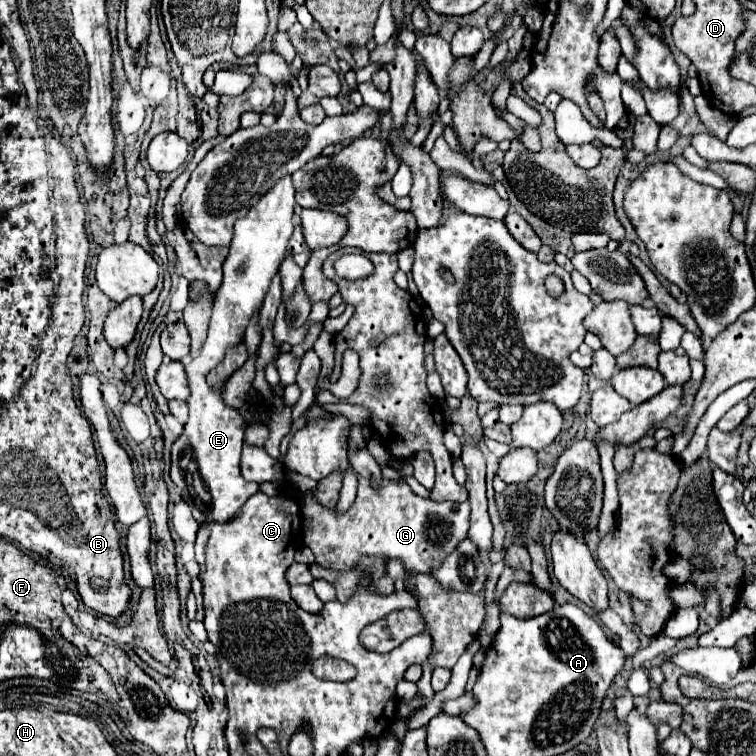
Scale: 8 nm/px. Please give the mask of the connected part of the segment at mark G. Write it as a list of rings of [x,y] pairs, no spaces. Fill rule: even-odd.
[[[359,477],[357,499],[345,515],[326,510],[313,495],[305,493],[301,513],[306,523],[304,545],[311,545],[315,562],[327,569],[349,571],[357,567],[363,555],[383,557],[385,561],[399,559],[405,569],[405,589],[415,595],[419,575],[435,575],[443,559],[467,537],[469,505],[465,503],[435,503],[433,499],[417,497],[405,481],[383,481],[381,491],[373,491],[367,479]]]

